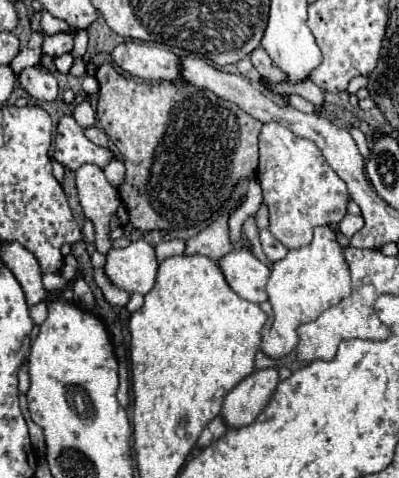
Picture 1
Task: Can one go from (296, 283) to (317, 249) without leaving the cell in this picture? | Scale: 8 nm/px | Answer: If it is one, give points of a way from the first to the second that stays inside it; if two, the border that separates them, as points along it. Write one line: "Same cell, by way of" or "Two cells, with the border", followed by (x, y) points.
Same cell, by way of (299, 280)

